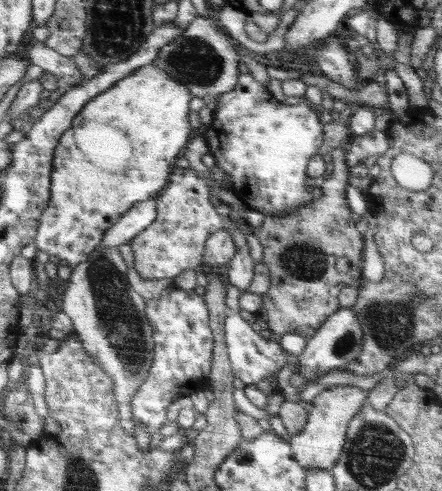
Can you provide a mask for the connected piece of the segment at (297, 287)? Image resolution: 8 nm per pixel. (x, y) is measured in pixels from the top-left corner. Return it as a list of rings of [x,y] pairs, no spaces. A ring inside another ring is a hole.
[[[353,136],[345,138],[338,148],[329,152],[330,172],[320,180],[323,195],[315,200],[315,204],[297,208],[294,213],[291,211],[287,216],[266,216],[262,227],[254,229],[254,236],[263,246],[261,263],[271,271],[270,286],[262,294],[261,307],[255,314],[268,323],[273,336],[282,337],[287,332],[292,332],[300,334],[306,341],[315,336],[320,325],[340,308],[340,290],[362,276],[362,234],[356,230],[356,224],[350,218],[350,208],[346,204],[348,176],[332,175],[332,172],[348,172],[348,166],[344,164],[347,158],[344,156],[347,156],[346,150],[352,141]],[[312,256],[316,262],[326,264],[310,262]],[[338,258],[346,258],[350,262],[346,274],[338,272],[336,264],[328,264],[336,262]]]

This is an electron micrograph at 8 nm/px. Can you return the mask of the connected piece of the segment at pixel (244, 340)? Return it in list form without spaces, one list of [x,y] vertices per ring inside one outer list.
[[[230,312],[225,320],[225,341],[227,353],[234,375],[247,384],[256,384],[262,378],[270,374],[278,374],[282,366],[286,366],[286,351],[282,352],[282,347],[274,346],[274,339],[264,340],[260,338],[248,322],[244,322],[238,313]]]

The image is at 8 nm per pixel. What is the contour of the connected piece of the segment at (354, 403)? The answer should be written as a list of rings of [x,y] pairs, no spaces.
[[[335,385],[323,390],[313,399],[304,428],[288,440],[294,449],[295,458],[304,470],[318,468],[318,470],[330,471],[335,466],[345,446],[344,438],[347,438],[347,428],[355,418],[355,414],[367,403],[368,396],[369,391],[354,385]]]

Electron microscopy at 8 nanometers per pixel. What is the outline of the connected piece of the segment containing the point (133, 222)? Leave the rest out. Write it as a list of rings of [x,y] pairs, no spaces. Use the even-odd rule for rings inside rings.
[[[154,199],[139,202],[132,209],[127,210],[114,226],[107,229],[103,241],[99,245],[118,248],[126,242],[131,242],[142,230],[148,228],[156,217]]]

